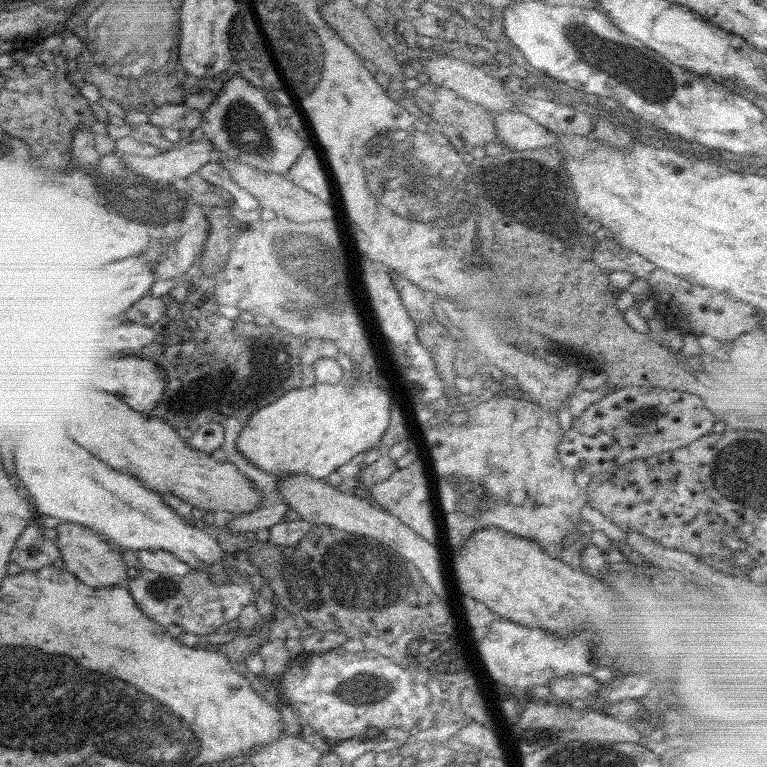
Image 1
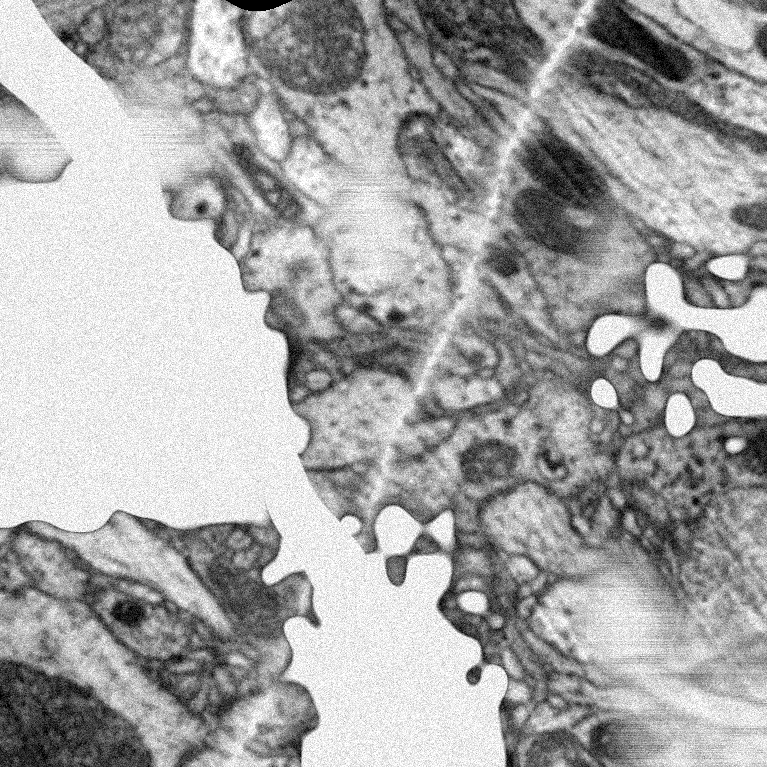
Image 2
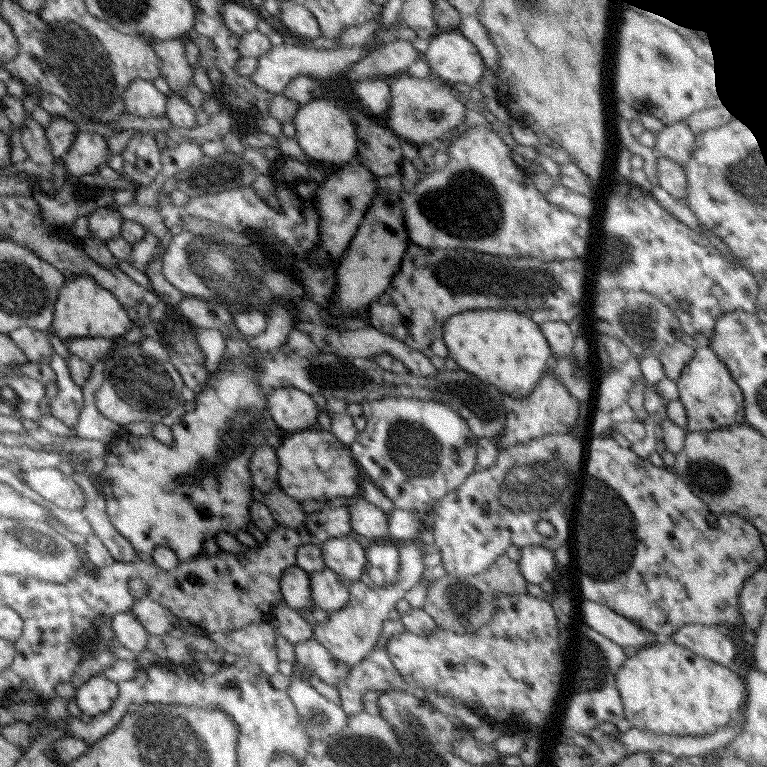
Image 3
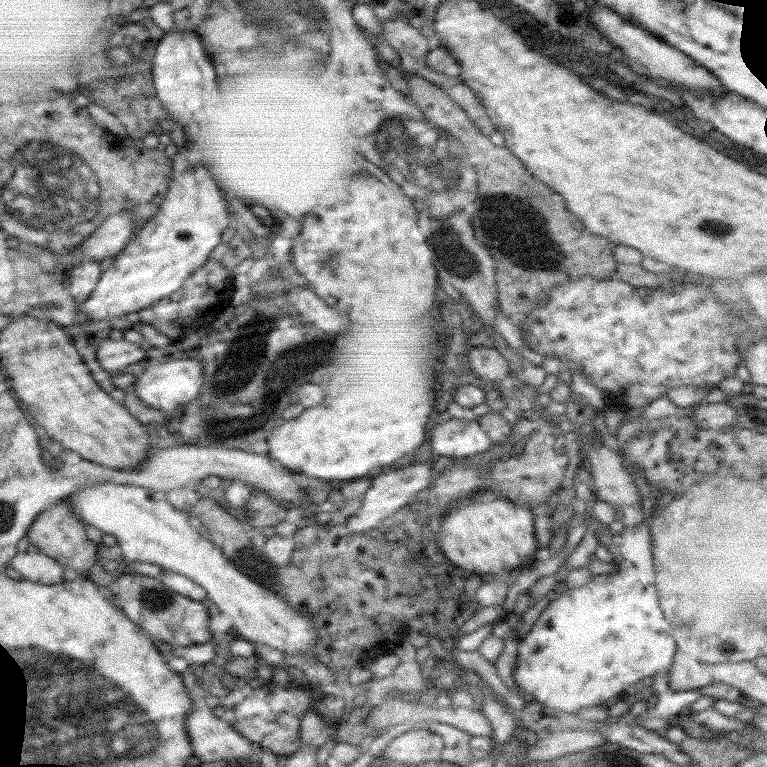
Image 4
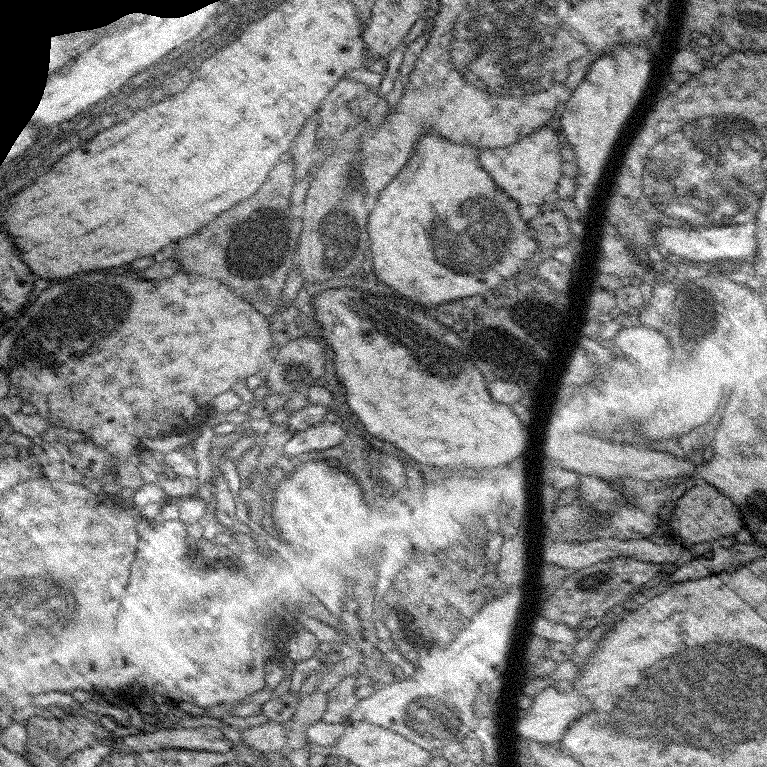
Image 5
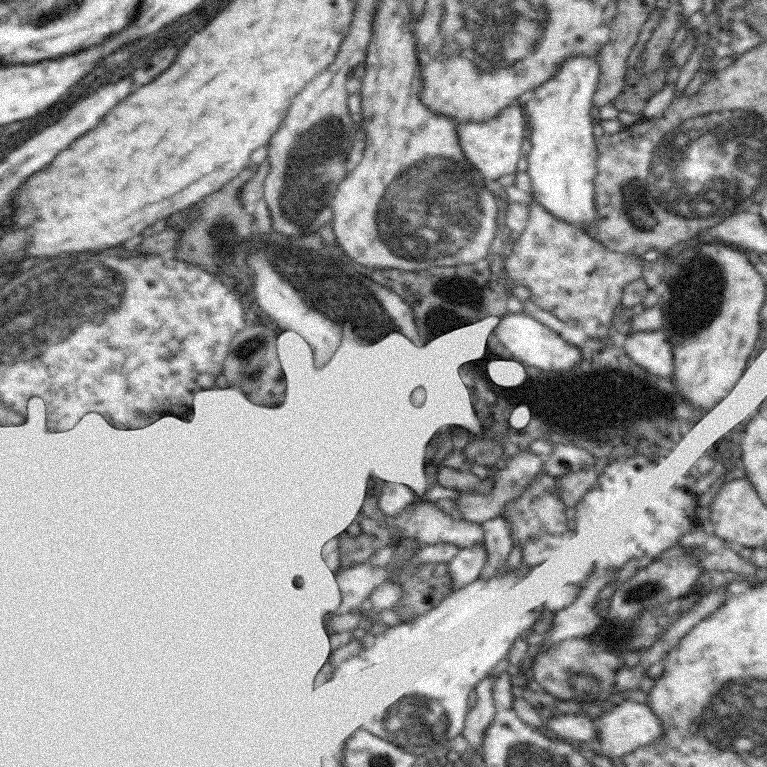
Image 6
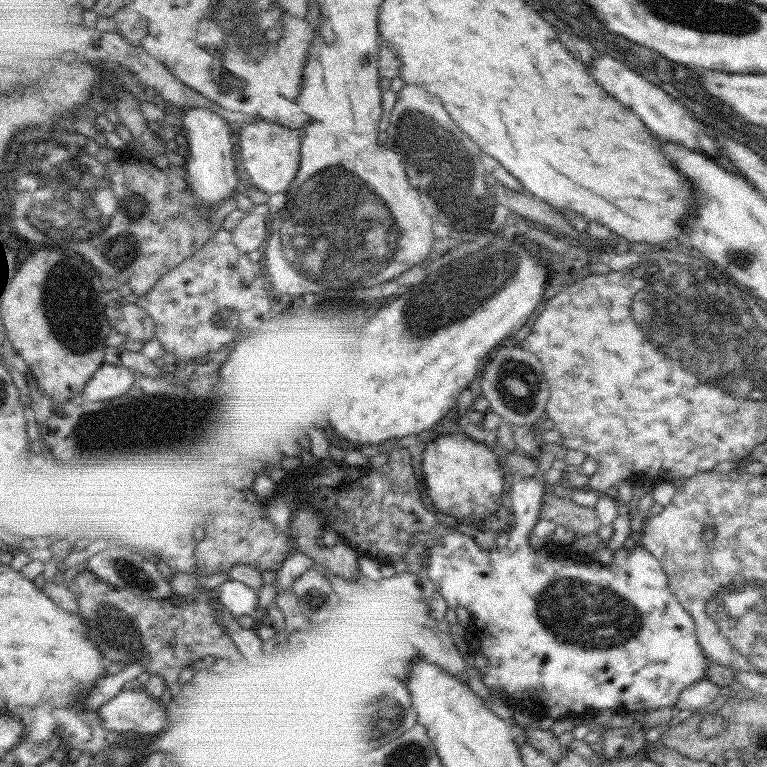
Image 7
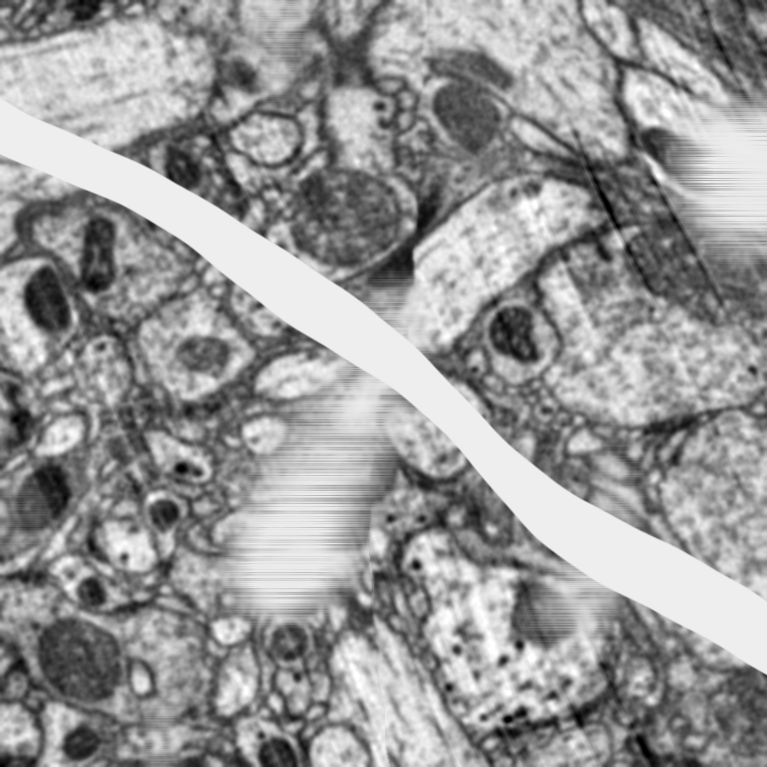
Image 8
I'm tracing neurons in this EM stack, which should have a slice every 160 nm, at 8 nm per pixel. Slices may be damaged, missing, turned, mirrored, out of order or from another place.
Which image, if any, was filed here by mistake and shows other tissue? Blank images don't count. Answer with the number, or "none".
3

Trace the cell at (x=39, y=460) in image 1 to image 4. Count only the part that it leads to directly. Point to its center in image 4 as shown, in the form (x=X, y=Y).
(x=148, y=529)

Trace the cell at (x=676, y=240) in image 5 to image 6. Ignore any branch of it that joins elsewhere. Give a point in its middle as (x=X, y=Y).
(x=745, y=231)

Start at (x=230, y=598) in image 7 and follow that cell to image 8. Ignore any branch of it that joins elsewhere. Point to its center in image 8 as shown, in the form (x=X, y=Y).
(x=229, y=631)

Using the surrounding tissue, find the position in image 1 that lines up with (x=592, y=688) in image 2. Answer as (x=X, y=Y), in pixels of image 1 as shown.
(x=545, y=718)

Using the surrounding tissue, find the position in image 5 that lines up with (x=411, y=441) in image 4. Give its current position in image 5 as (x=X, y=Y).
(x=388, y=433)

